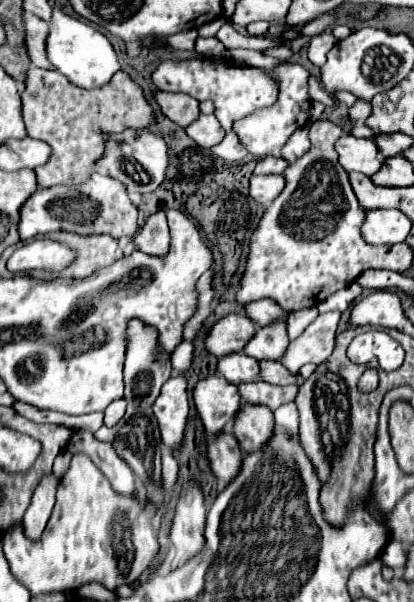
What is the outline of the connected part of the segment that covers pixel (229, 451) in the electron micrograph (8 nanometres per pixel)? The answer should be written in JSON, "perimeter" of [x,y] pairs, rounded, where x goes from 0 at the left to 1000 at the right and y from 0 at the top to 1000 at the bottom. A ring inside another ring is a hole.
{"perimeter":[[[534,718],[510,731],[510,738],[505,738],[505,767],[510,767],[514,787],[529,797],[539,797],[543,804],[568,797],[568,791],[577,787],[582,764],[587,764],[587,754],[582,754],[582,744],[577,744],[563,721]]]}

